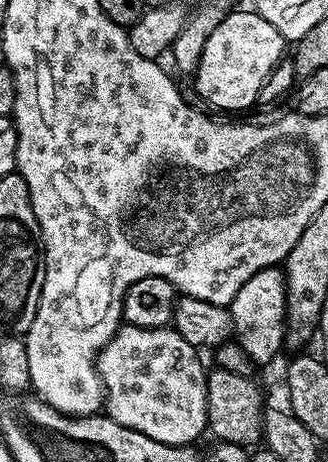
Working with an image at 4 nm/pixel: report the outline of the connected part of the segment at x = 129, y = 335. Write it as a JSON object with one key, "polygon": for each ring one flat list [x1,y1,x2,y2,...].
{"polygon":[[123,324,108,340,104,349,98,352,98,375,104,391,104,410,116,424,124,424,124,428,132,428,136,432,144,432,144,436,152,436,152,440,160,440,160,444,188,446,197,443,197,438,207,433,206,425,206,375,207,367,202,367,198,359,199,351,184,336,174,329,144,328]]}

